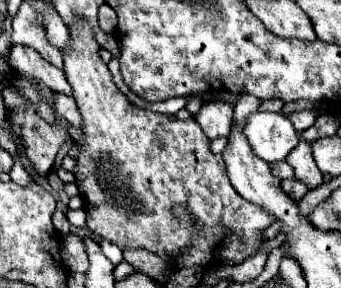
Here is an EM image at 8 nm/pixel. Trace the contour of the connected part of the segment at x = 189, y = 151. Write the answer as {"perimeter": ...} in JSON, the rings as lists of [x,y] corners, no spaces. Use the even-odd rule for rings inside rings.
{"perimeter":[[[61,16],[49,20],[45,24],[45,32],[49,44],[53,44],[55,48],[69,50],[69,46],[73,46],[69,52],[63,54],[65,56],[63,60],[65,74],[73,88],[73,98],[81,114],[83,140],[75,142],[75,146],[79,148],[79,156],[73,174],[79,194],[85,198],[87,228],[93,234],[99,234],[101,238],[113,242],[121,250],[145,248],[157,254],[159,258],[165,260],[165,264],[171,270],[191,266],[201,266],[205,270],[213,260],[241,264],[247,256],[253,256],[263,244],[265,228],[269,228],[275,220],[273,216],[269,216],[269,212],[257,208],[257,204],[249,204],[249,200],[241,198],[235,192],[235,188],[229,182],[223,156],[221,154],[215,156],[209,150],[211,140],[205,136],[205,132],[201,134],[201,126],[195,122],[195,118],[192,118],[194,116],[186,108],[181,109],[175,115],[176,118],[173,118],[167,114],[155,114],[133,106],[111,80],[111,74],[107,70],[111,54],[103,48],[99,50],[99,44],[93,40],[93,32],[81,22],[77,22],[75,30],[71,32],[71,44],[69,30],[61,20]],[[175,206],[185,206],[195,222],[177,218],[173,214]]]}

